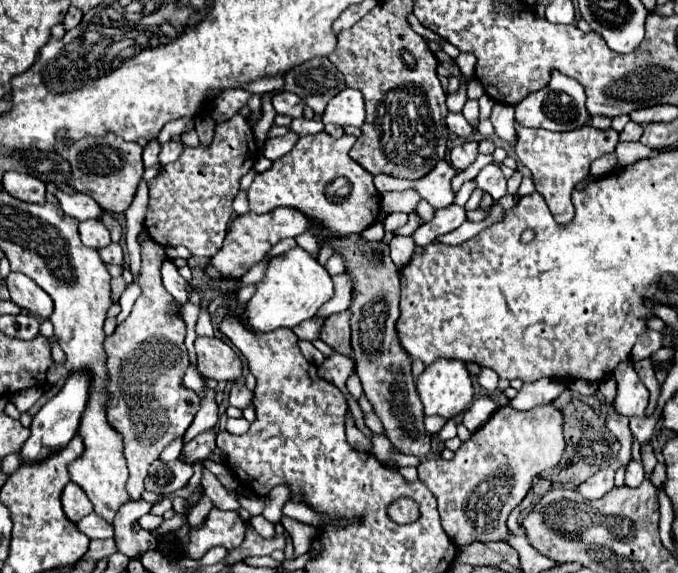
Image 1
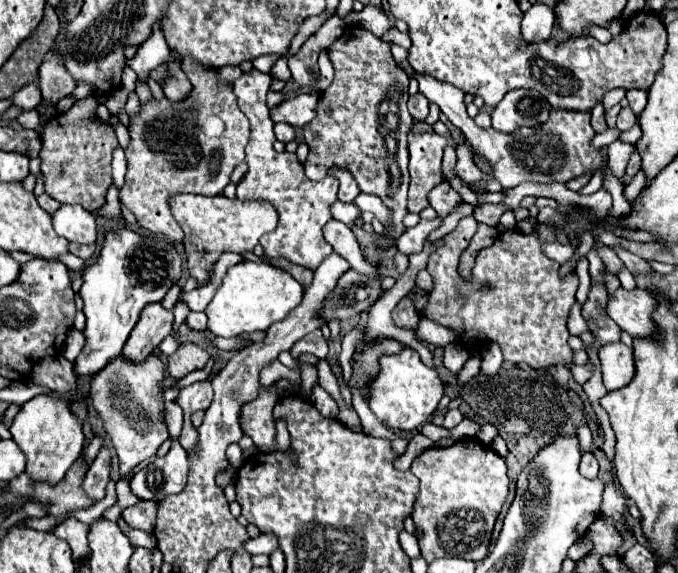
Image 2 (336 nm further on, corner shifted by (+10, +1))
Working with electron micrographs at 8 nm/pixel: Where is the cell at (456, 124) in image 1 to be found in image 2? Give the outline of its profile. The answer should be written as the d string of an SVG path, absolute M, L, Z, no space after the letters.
M417 92L415 96L409 96L409 112L415 120L425 120L429 114L429 100L425 100L421 92Z

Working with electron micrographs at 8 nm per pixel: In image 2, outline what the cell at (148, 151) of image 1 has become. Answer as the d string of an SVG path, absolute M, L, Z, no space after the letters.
M155 22L149 40L147 40L143 46L139 46L137 56L135 56L133 60L129 60L129 66L137 72L139 80L145 82L147 74L149 74L153 68L161 66L161 64L167 60L167 56L169 56L169 46L167 46L167 42L165 42L165 36L163 36L161 26Z

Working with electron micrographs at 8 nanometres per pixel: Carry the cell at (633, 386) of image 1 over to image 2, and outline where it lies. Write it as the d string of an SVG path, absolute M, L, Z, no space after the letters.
M623 342L605 344L599 350L599 360L601 360L603 384L607 390L617 390L629 384L629 380L633 378L633 370L635 370L633 352Z

